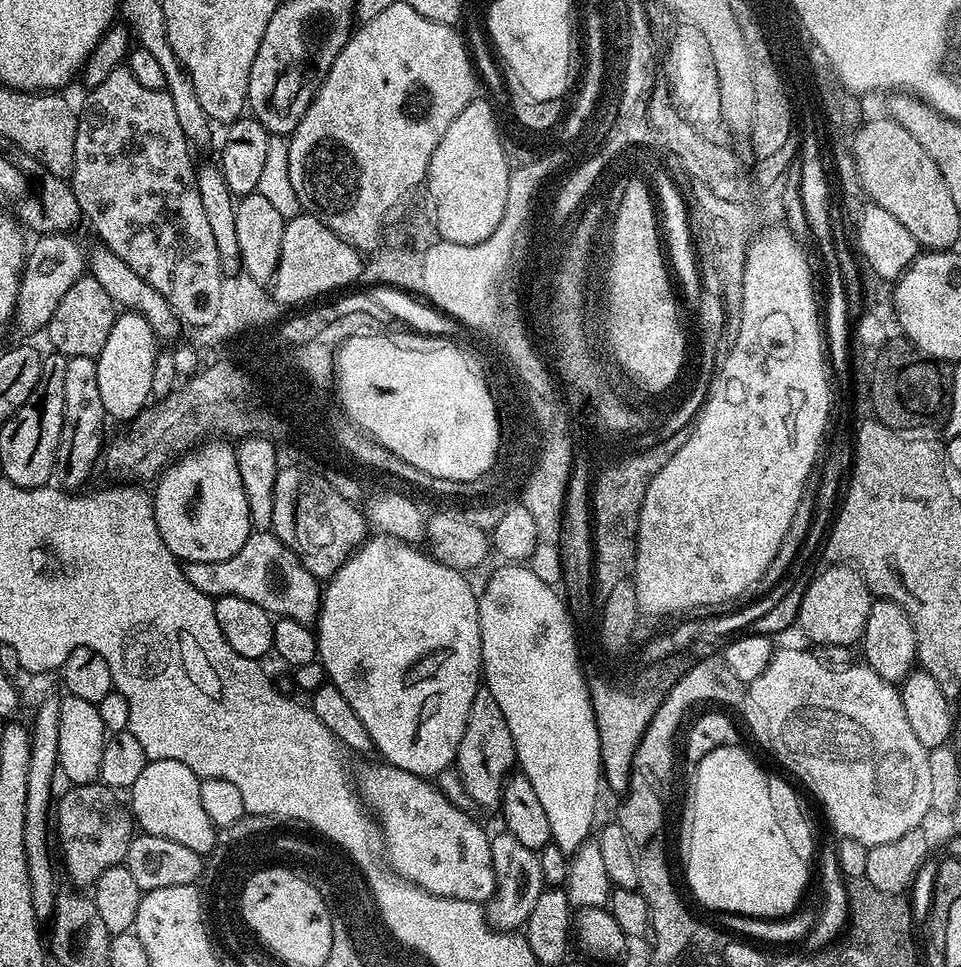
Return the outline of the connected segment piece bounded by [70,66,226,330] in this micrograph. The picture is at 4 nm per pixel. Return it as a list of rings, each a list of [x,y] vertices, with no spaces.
[[[121,66],[110,70],[107,78],[98,82],[98,86],[91,88],[87,95],[88,97],[84,100],[84,109],[81,107],[78,112],[76,137],[74,138],[74,170],[70,177],[74,198],[78,198],[81,217],[87,223],[88,220],[92,223],[93,230],[100,235],[99,243],[103,247],[118,254],[118,258],[122,258],[122,262],[126,262],[126,266],[130,266],[130,270],[134,270],[134,274],[138,274],[146,282],[150,282],[150,286],[154,286],[154,290],[158,290],[158,294],[162,294],[162,298],[166,298],[168,305],[175,310],[177,320],[183,322],[187,327],[189,324],[192,330],[209,326],[210,322],[213,322],[217,317],[226,274],[220,266],[218,246],[214,246],[214,234],[210,231],[206,210],[202,210],[202,197],[198,194],[198,182],[196,181],[197,165],[192,164],[193,149],[190,147],[186,134],[183,133],[181,123],[178,122],[170,94],[165,90],[146,90],[146,86],[141,86],[138,78],[134,78],[134,74],[130,74],[128,67]]]

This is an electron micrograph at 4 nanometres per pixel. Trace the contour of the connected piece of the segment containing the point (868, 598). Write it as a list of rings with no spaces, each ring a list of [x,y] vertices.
[[[833,563],[825,568],[825,572],[820,572],[812,581],[807,581],[804,597],[801,599],[798,628],[801,628],[813,640],[813,645],[816,646],[821,644],[826,646],[859,645],[864,634],[866,618],[872,609],[873,594],[868,589],[868,584],[865,582],[863,575],[852,564]]]

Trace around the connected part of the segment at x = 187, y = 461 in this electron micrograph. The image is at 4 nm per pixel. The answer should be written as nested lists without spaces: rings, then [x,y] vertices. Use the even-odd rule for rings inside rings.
[[[210,439],[185,452],[164,468],[154,487],[156,492],[152,496],[152,505],[158,534],[162,534],[162,542],[166,542],[168,549],[181,562],[222,562],[238,554],[246,538],[254,531],[250,506],[246,502],[246,490],[242,486],[242,474],[238,474],[236,449],[227,439]]]

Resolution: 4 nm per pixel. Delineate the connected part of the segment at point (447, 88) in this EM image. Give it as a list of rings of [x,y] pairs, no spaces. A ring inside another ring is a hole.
[[[397,2],[394,6],[386,6],[386,10],[382,10],[382,14],[378,14],[378,18],[363,21],[348,37],[346,46],[340,51],[338,58],[334,58],[330,70],[321,80],[320,88],[316,91],[316,97],[310,102],[302,122],[298,122],[298,126],[292,131],[292,135],[287,137],[289,178],[298,196],[301,209],[307,215],[318,217],[326,227],[334,230],[334,234],[338,234],[346,243],[353,244],[356,251],[361,254],[375,253],[381,247],[382,233],[386,228],[384,215],[415,184],[423,185],[425,183],[432,152],[438,146],[438,142],[442,142],[442,134],[446,134],[450,122],[454,122],[454,118],[458,118],[458,114],[462,114],[462,110],[466,110],[468,103],[477,95],[478,76],[474,71],[473,60],[469,55],[465,37],[460,32],[459,36],[456,31],[457,29],[453,25],[430,22],[426,18],[422,18],[422,14],[418,14],[418,10],[414,10],[414,6],[410,6],[407,2]]]

